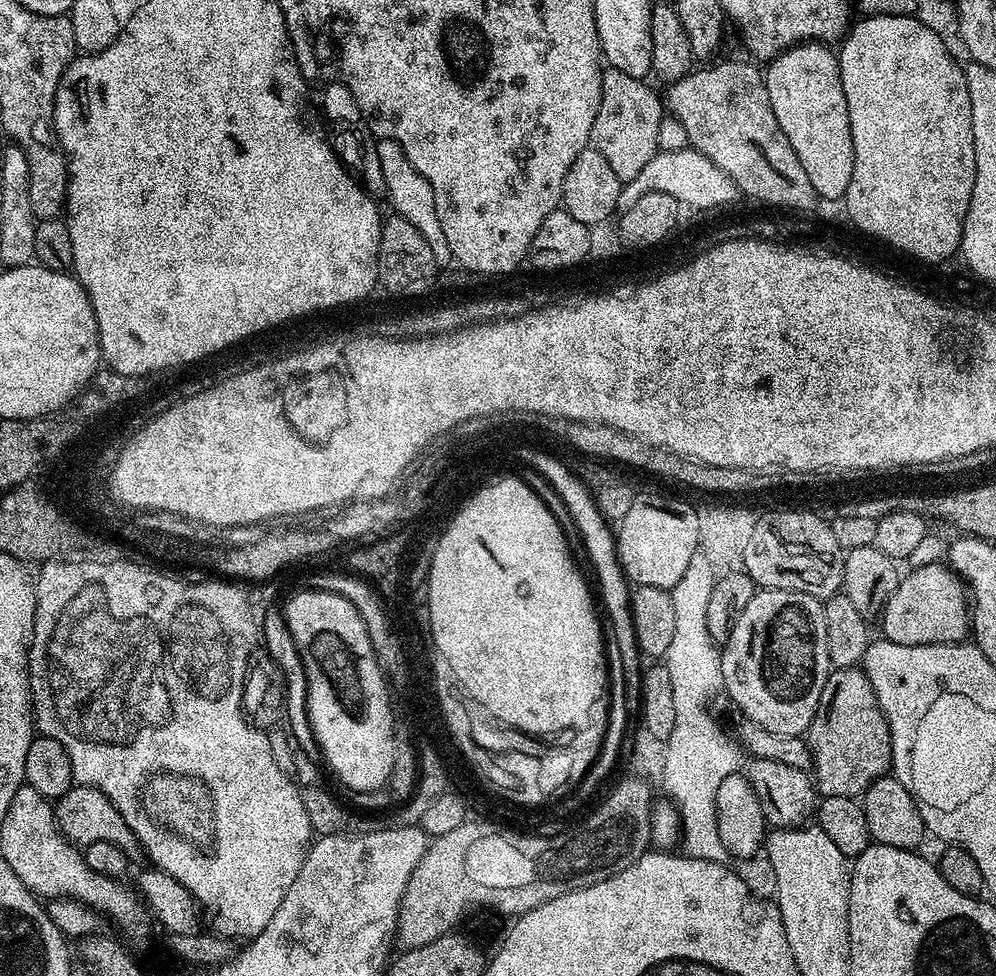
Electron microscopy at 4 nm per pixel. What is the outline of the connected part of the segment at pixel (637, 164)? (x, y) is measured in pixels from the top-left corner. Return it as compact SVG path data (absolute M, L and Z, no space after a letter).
M611 66L605 67L602 72L602 98L598 106L598 114L594 114L594 126L590 130L590 147L598 150L602 158L606 158L606 163L613 168L614 174L618 174L622 182L638 178L638 173L646 166L646 162L650 162L650 158L654 158L660 151L658 122L662 122L666 108L661 97L659 95L656 97L655 90L644 83L648 82L639 76L622 74L622 70Z

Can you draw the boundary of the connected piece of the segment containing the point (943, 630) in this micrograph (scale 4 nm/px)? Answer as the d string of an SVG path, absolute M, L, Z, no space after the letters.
M943 563L921 564L905 575L882 609L884 616L883 639L898 642L902 646L922 646L923 644L955 644L963 641L970 632L970 600L966 595L966 585L955 572Z

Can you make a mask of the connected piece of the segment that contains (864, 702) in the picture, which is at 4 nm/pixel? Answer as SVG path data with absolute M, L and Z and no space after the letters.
M863 667L838 668L829 671L818 710L806 733L812 751L814 783L821 797L863 797L864 791L879 776L889 775L892 763L892 735L882 706L870 686Z

